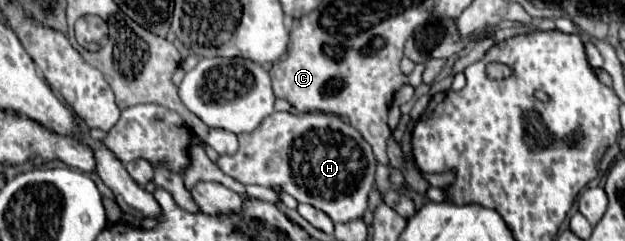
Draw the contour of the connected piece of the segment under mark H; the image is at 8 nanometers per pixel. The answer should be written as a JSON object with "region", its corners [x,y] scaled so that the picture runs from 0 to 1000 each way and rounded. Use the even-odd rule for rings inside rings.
{"region":[[[437,469],[402,560],[382,560],[382,627],[350,651],[350,701],[392,768],[453,784],[478,842],[494,842],[523,884],[536,925],[578,909],[597,776],[600,651],[594,602],[549,510],[520,469]]]}

